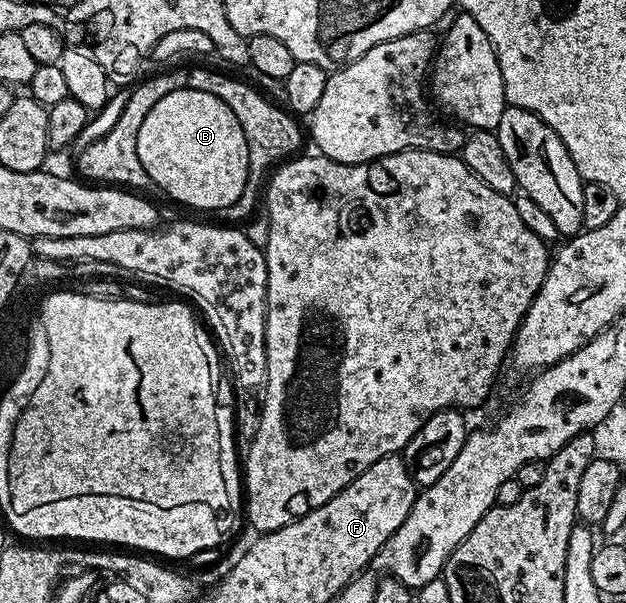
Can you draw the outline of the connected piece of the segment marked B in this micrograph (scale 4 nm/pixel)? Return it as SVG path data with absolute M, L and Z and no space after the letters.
M186 87L171 91L171 95L163 95L163 99L151 107L147 119L143 119L143 127L139 127L137 154L139 163L143 163L145 168L145 176L152 184L154 181L171 200L190 205L193 209L224 211L239 199L239 195L243 195L249 174L247 139L243 127L239 127L239 119L231 115L231 107L207 91Z

